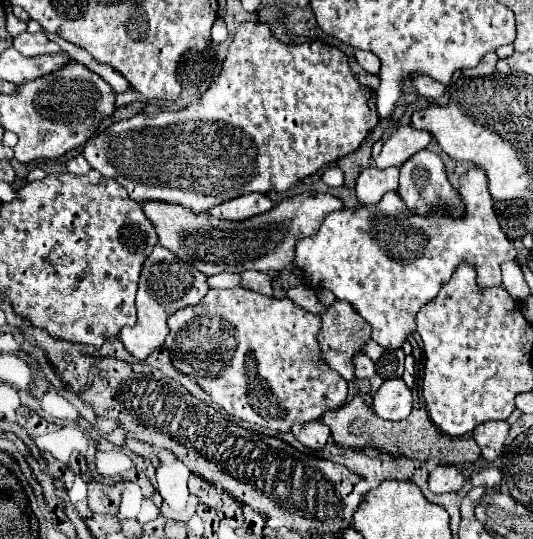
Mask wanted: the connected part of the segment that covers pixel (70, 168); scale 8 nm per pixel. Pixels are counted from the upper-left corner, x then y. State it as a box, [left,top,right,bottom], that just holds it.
[67,154,91,174]

